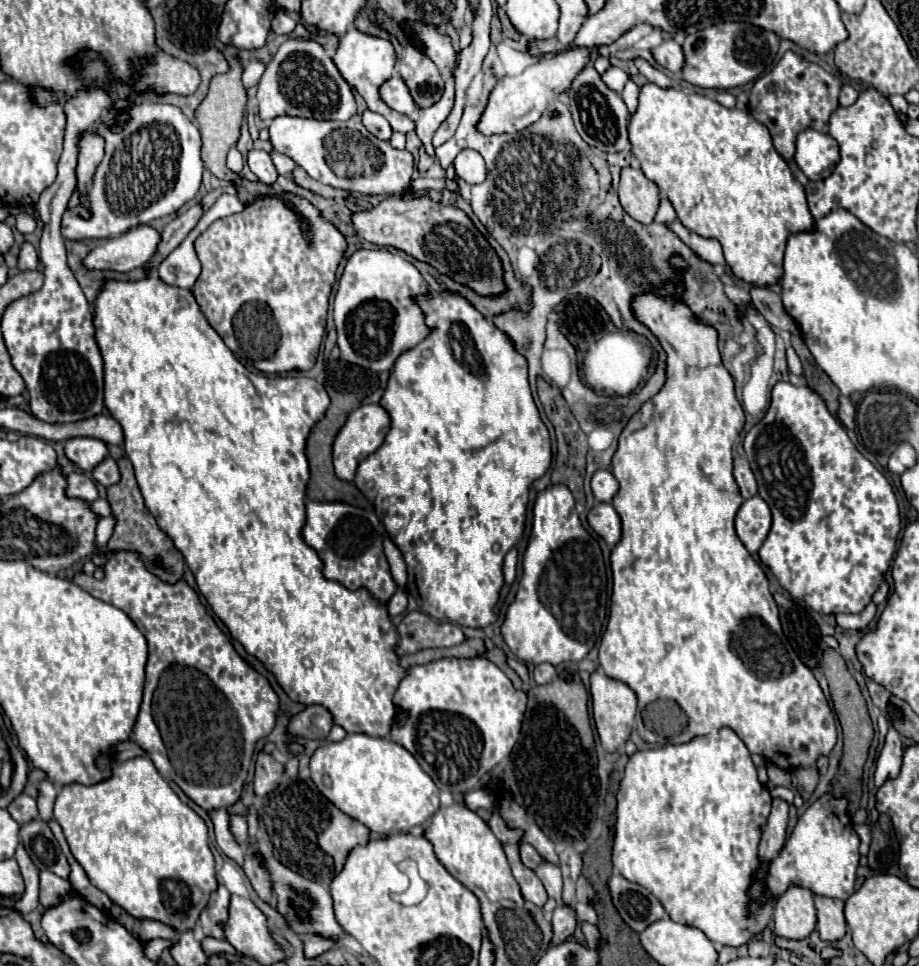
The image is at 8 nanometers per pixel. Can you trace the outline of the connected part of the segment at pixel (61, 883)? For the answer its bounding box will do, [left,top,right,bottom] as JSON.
[40,872,72,908]

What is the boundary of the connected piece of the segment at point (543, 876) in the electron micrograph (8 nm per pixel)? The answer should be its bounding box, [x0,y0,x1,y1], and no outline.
[536,862,562,902]

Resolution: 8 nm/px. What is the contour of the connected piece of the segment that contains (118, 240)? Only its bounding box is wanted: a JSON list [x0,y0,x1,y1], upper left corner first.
[82,224,160,272]

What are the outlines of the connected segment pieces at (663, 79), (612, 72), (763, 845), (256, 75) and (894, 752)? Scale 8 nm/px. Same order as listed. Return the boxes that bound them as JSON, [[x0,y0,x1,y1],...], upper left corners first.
[[634,58,674,88],[602,66,630,94],[760,798,790,862],[242,60,266,88],[874,726,902,786]]

